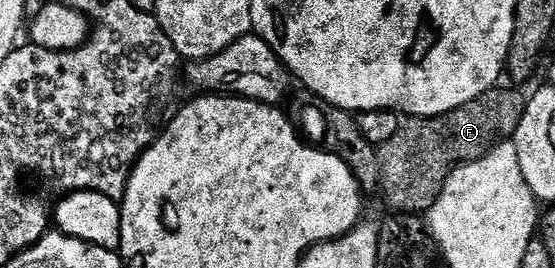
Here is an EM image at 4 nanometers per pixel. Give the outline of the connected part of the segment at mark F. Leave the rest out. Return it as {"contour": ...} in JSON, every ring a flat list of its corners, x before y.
{"contour":[[494,88,486,94,481,94,475,100,455,108,451,112,443,112,439,116,430,118,406,117,401,123,399,132,391,136,383,145,377,147,377,159,379,160,379,172,381,181,379,183,380,193,385,193,385,202,390,206,390,211,397,214,424,215,439,200,439,196,445,187,445,181,451,176,451,172,458,166,467,162,474,162,487,152,506,140,512,139,519,128,519,120,523,120,523,112,527,101,526,95,521,95,520,89,501,90]]}

